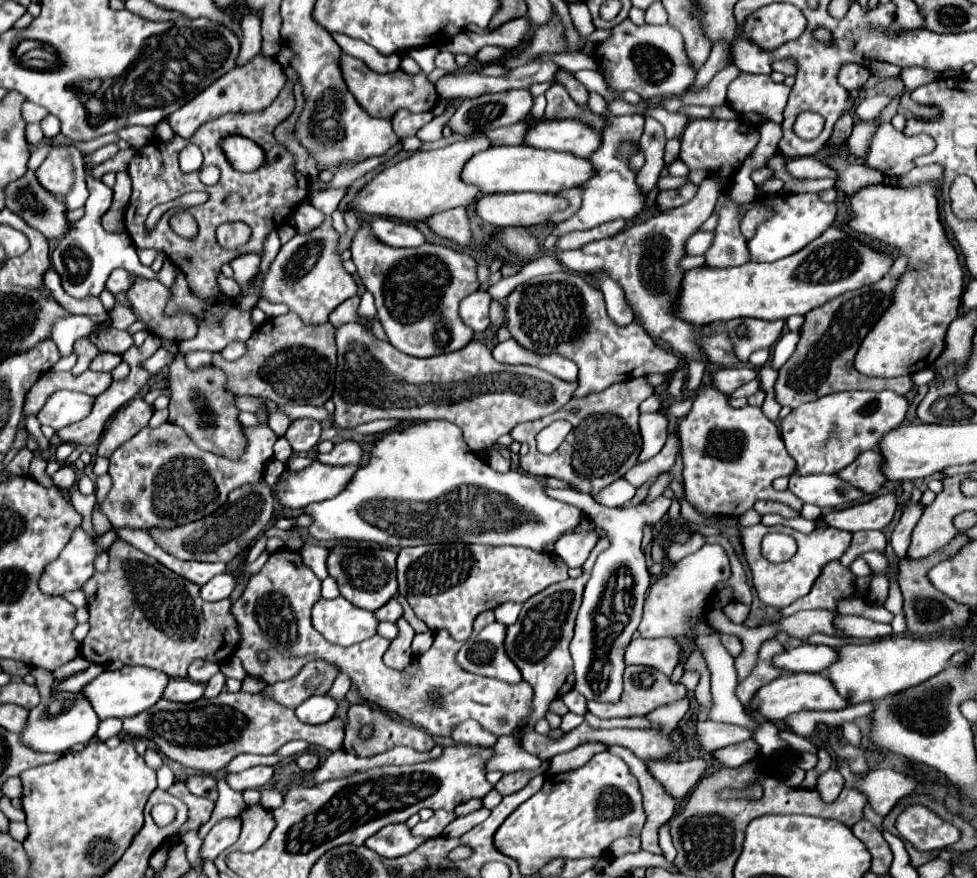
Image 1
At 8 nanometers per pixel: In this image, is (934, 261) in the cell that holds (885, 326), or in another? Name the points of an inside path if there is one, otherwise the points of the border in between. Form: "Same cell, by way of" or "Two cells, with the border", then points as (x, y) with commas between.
Same cell, by way of (917, 275)

